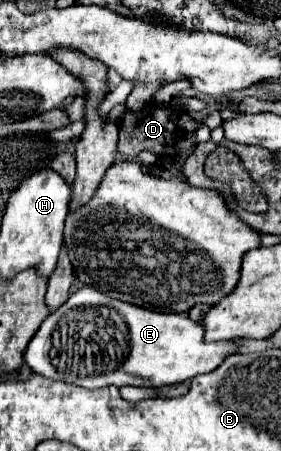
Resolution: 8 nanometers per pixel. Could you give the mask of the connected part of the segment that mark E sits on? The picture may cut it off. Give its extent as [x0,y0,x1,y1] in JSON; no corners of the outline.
[23,286,233,388]

